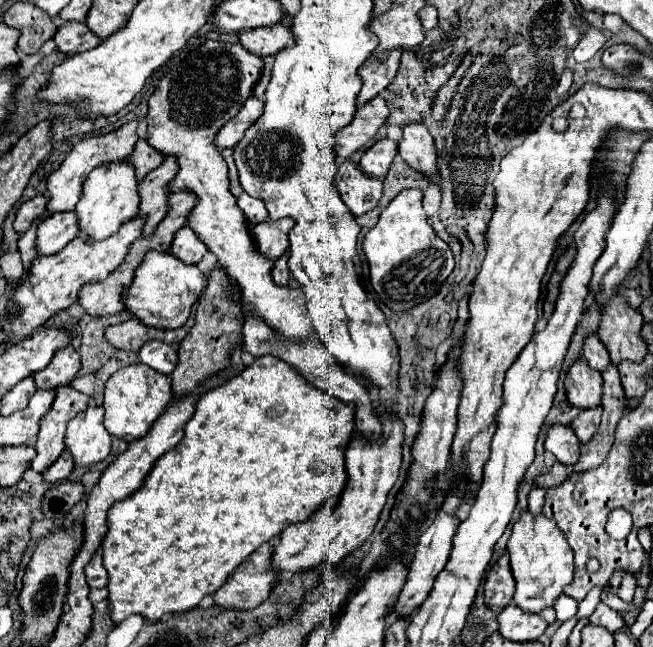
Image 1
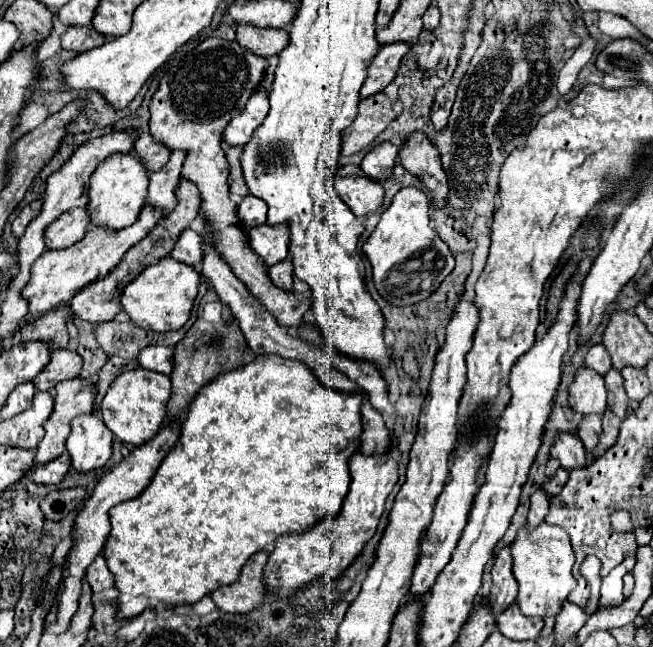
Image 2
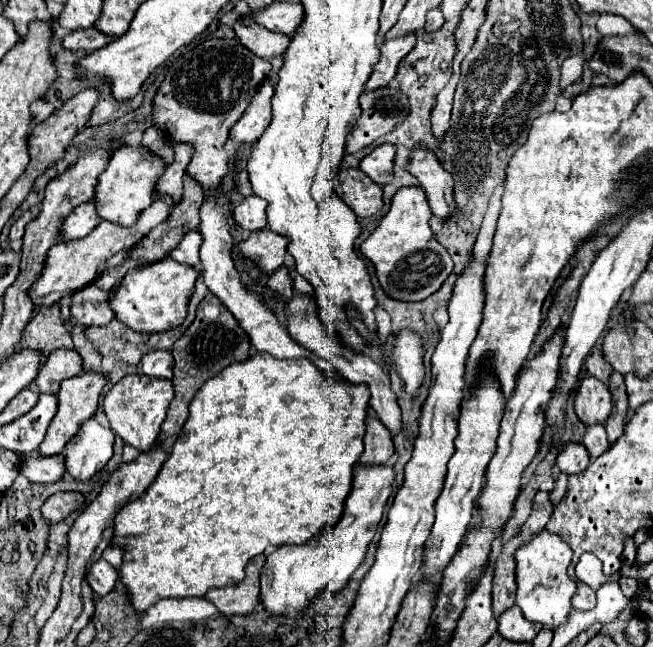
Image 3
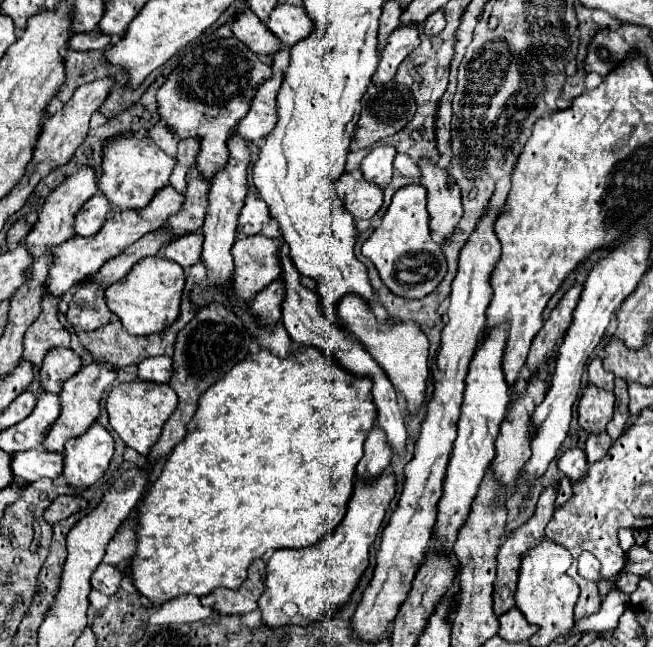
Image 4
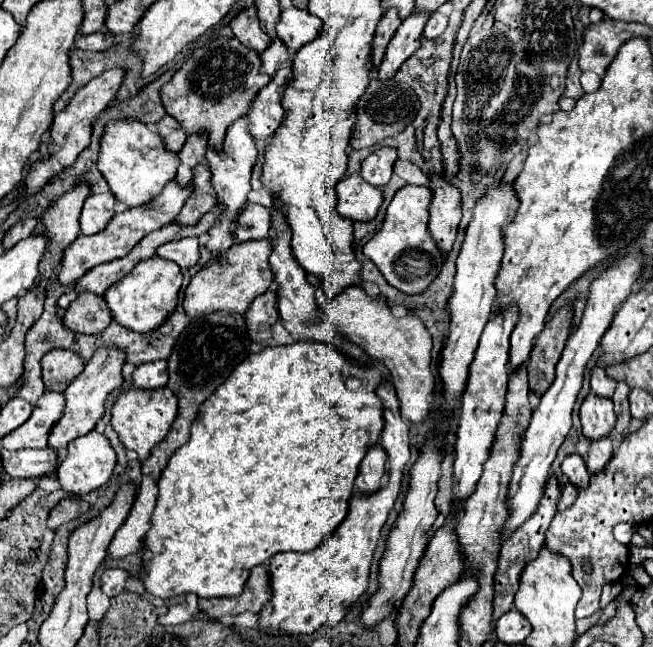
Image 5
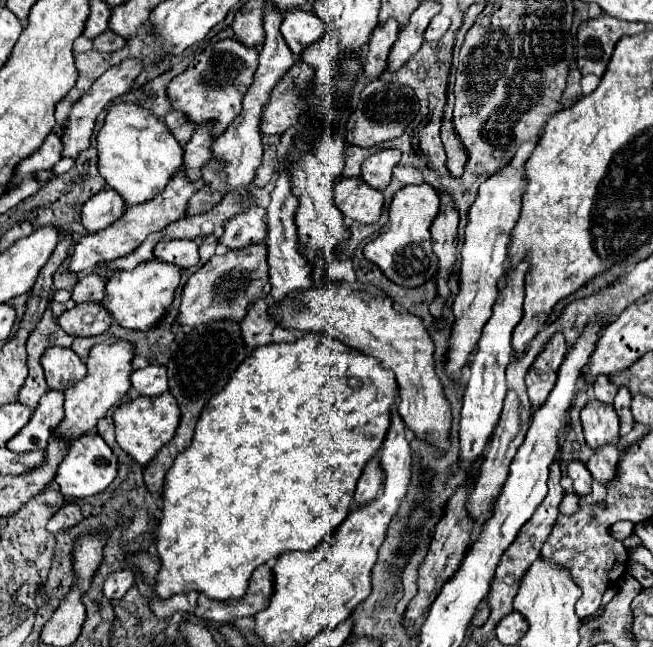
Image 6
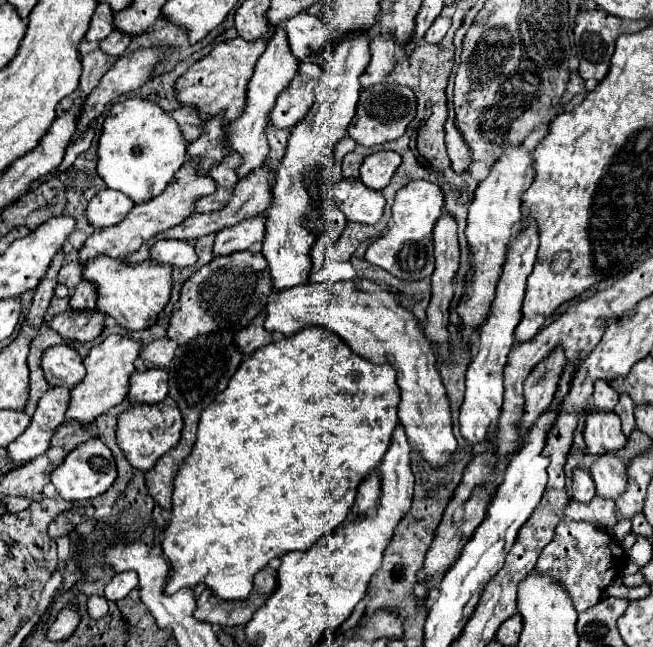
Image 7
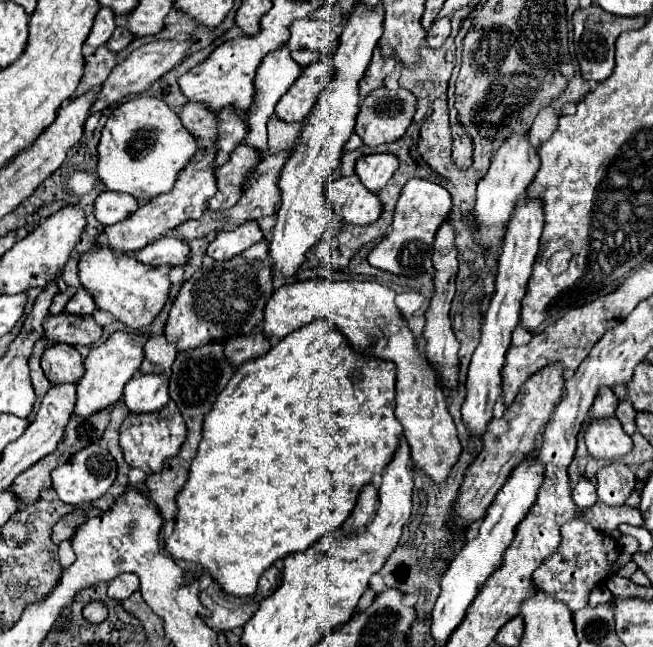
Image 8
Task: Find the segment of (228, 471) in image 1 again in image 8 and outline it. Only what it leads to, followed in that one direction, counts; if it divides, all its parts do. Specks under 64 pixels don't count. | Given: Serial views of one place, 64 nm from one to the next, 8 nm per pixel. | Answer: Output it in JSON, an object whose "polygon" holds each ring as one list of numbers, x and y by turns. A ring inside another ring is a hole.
{"polygon":[[326,320,312,322,308,326,302,326,300,330,292,332,290,336,282,338,278,344,274,344,264,356,258,356,254,360,244,362,224,392,216,396,216,402,212,404,210,412,204,416,202,426,202,440,198,444,196,456,192,458,192,464,188,468,188,480,182,486,182,490,176,494,176,506,178,516,174,522,174,532,166,538,164,548,170,552,170,556,176,562,194,562,198,564,196,572,190,572,186,576,186,584,198,580,202,574,208,574,214,582,220,584,222,592,236,598,252,596,258,588,260,574,274,564,274,560,284,558,292,552,304,552,310,548,316,540,320,540,324,534,338,530,344,520,350,516,354,502,362,490,364,484,372,482,382,474,384,466,392,460,394,450,400,440,400,422,394,416,394,404,396,404,396,374,392,374,392,362,378,360,378,358,366,358,360,356,360,352,352,352,348,340]]}

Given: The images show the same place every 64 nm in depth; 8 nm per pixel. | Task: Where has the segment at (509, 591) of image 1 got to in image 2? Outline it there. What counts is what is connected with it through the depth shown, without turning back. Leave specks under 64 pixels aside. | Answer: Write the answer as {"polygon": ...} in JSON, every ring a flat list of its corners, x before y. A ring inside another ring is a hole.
{"polygon":[[506,546,498,552,490,574,492,574,492,588,490,588,488,602,490,602,490,608,494,610,494,614,498,614,514,602,516,592,518,592,518,582,512,574,510,546]]}

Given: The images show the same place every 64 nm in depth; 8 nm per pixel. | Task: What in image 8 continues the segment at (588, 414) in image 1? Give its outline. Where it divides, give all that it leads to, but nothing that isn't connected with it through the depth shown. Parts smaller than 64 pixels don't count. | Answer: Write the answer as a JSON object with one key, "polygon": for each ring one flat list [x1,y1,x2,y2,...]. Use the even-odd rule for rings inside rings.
{"polygon":[[620,462,604,464,596,472,598,500,602,500,608,506,622,506,634,486,636,486,636,474,626,464]]}

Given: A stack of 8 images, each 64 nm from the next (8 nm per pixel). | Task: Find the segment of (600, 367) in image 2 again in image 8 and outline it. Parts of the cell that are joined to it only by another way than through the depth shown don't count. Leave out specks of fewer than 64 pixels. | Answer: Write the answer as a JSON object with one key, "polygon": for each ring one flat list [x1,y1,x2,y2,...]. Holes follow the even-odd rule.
{"polygon":[[602,386,592,404,592,416,594,418,610,418,616,412,616,404,618,404,618,400,616,400,614,392,608,386]]}

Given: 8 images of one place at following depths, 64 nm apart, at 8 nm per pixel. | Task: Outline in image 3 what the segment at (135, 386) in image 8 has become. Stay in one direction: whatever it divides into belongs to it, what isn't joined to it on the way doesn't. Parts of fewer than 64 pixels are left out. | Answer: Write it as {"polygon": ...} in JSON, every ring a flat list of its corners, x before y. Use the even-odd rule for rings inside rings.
{"polygon":[[168,350,146,352,140,360,140,372,156,378,172,378,172,354]]}

